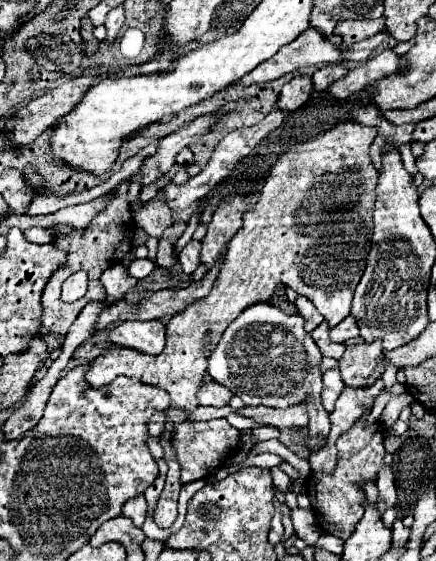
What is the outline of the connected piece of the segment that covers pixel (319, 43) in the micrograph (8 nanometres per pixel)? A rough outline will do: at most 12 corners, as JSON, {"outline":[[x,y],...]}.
{"outline":[[317,29],[281,47],[239,81],[267,83],[319,63],[343,63],[345,53]]}

